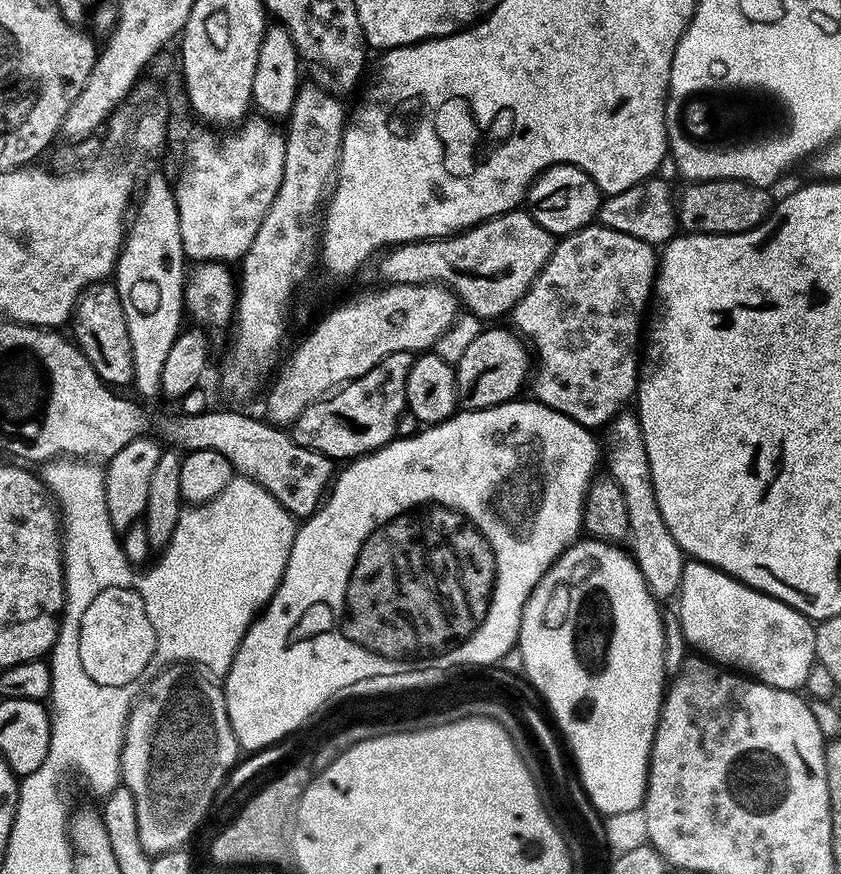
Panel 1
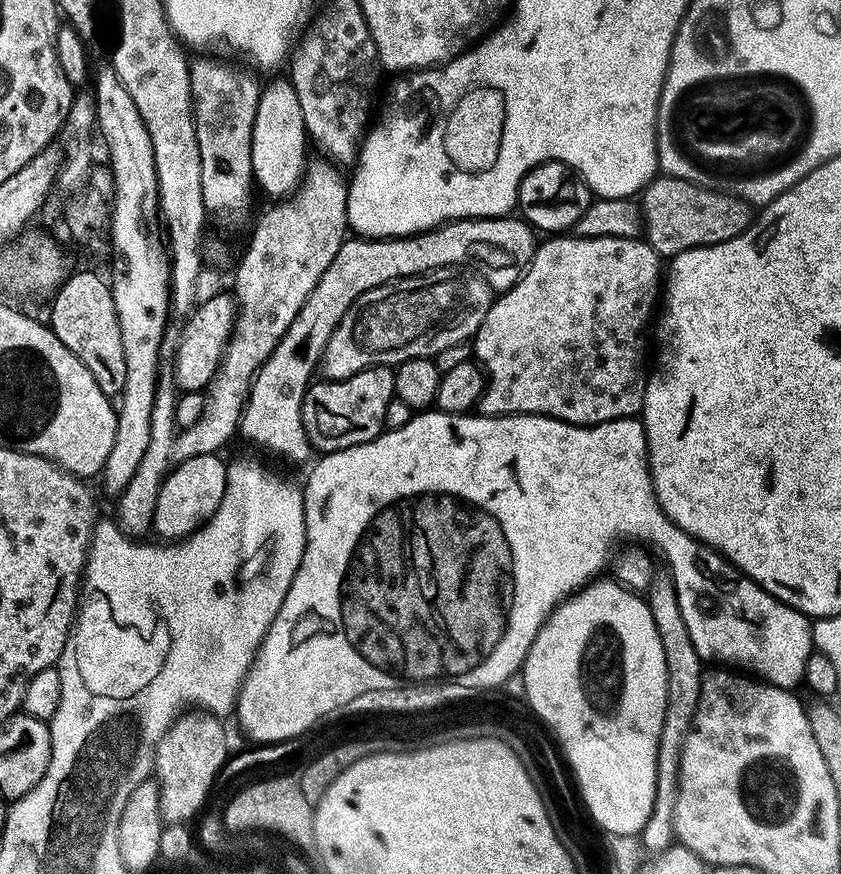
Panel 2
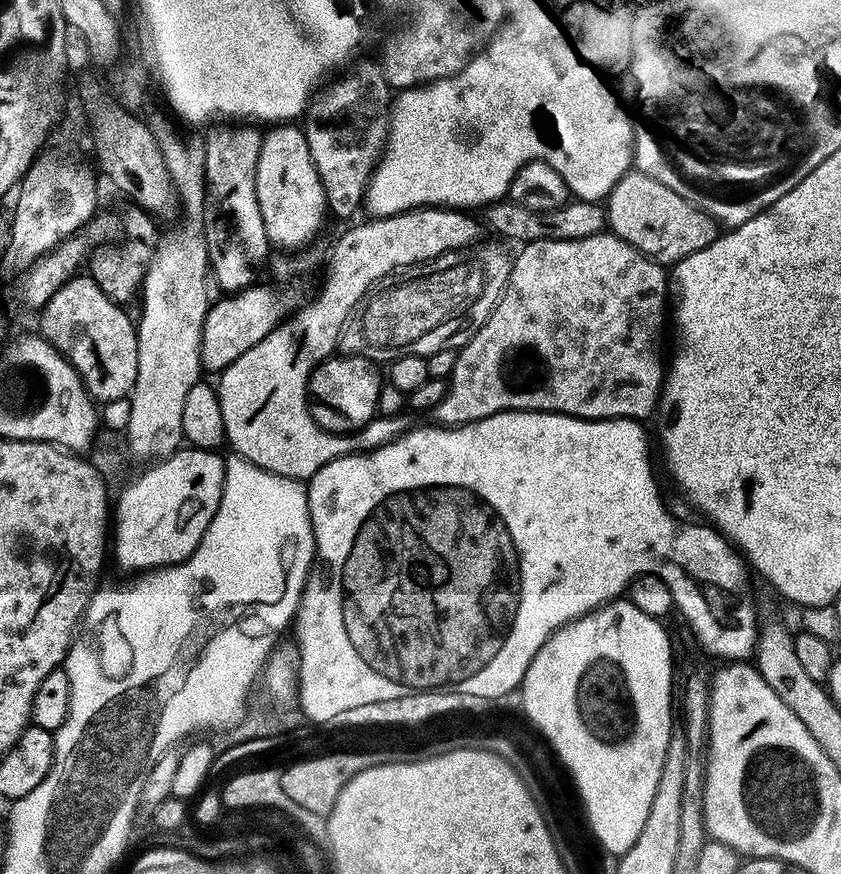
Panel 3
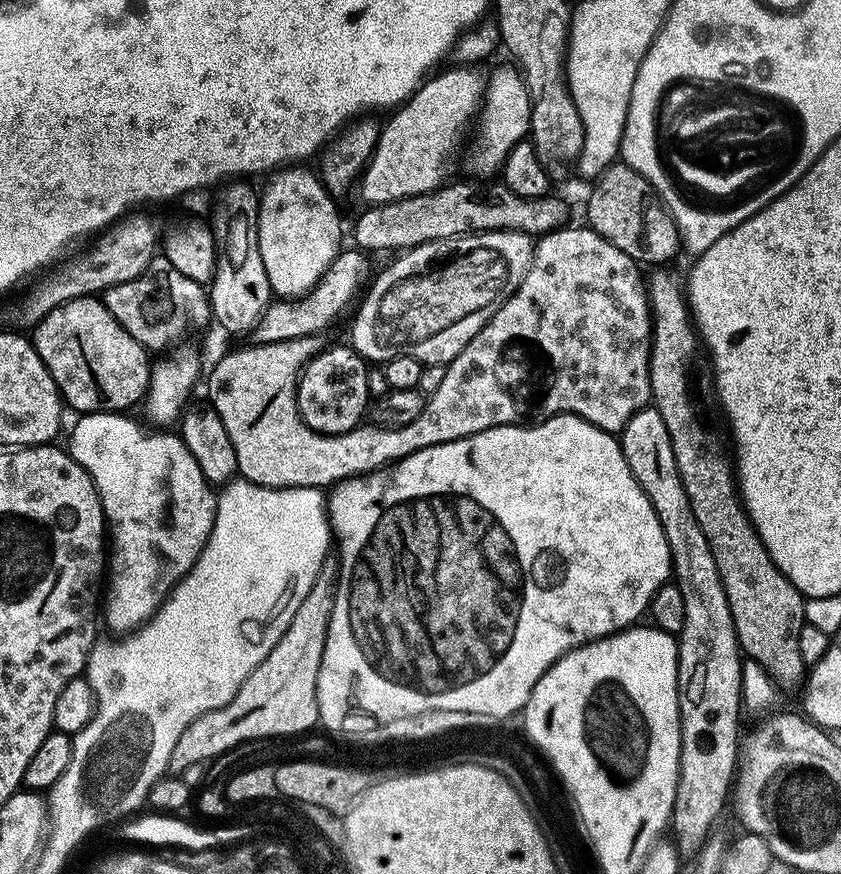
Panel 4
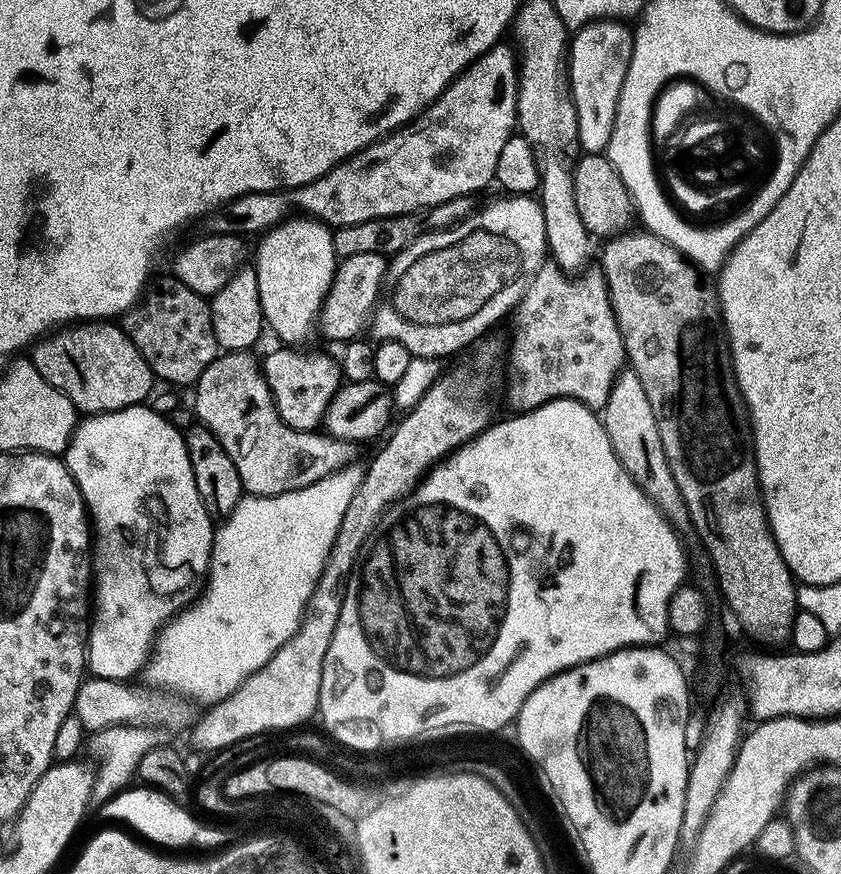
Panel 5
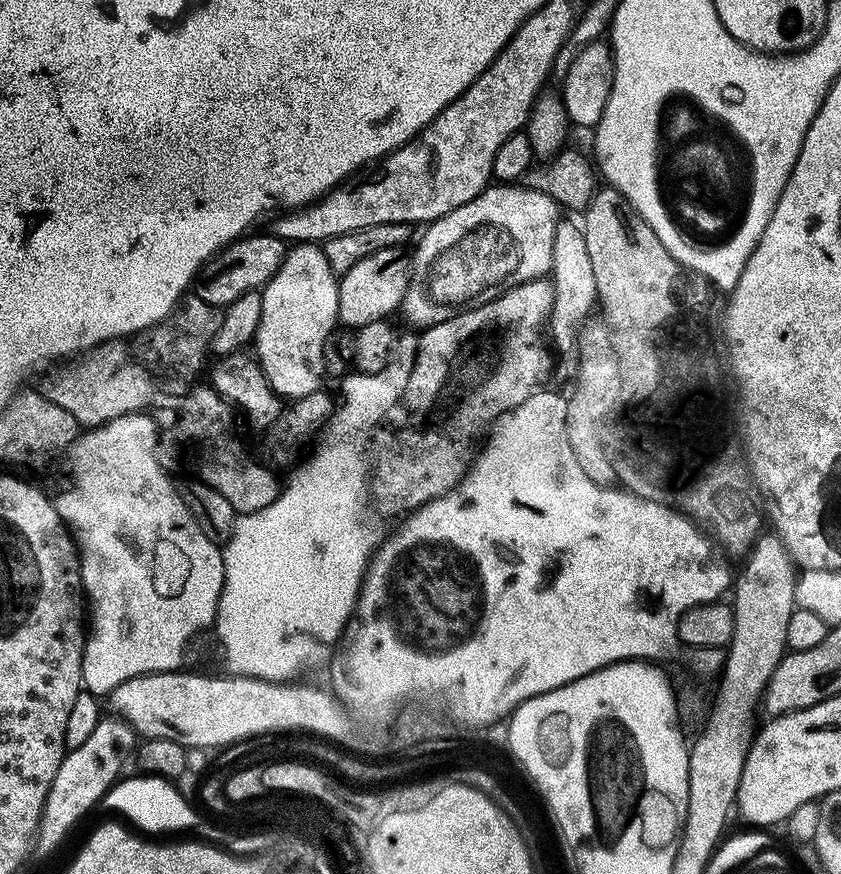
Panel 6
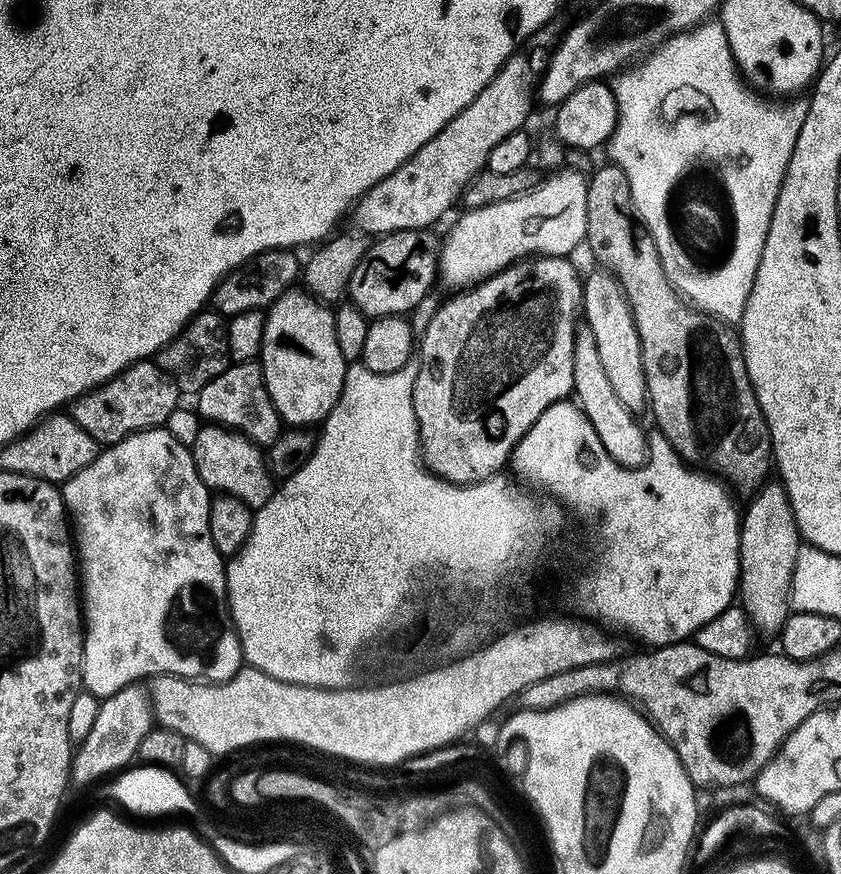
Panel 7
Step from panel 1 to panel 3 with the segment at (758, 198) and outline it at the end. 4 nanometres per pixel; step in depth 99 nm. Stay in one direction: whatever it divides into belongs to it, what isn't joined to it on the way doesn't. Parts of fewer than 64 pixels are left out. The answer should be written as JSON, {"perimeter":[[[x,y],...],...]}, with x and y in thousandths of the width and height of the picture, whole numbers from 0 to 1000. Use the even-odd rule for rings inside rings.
{"perimeter":[[[760,195],[747,196],[747,198],[734,208],[728,221],[721,227],[721,241],[723,244],[722,260],[725,262],[728,269],[740,272],[749,281],[754,281],[762,291],[772,293],[778,301],[786,304],[801,304],[807,297],[815,297],[820,291],[825,291],[830,286],[844,281],[859,268],[857,257],[847,248],[845,244],[838,243],[831,232],[824,231],[818,224],[801,222],[799,212],[792,211],[788,206],[784,206],[776,201],[769,201],[766,197]]]}

